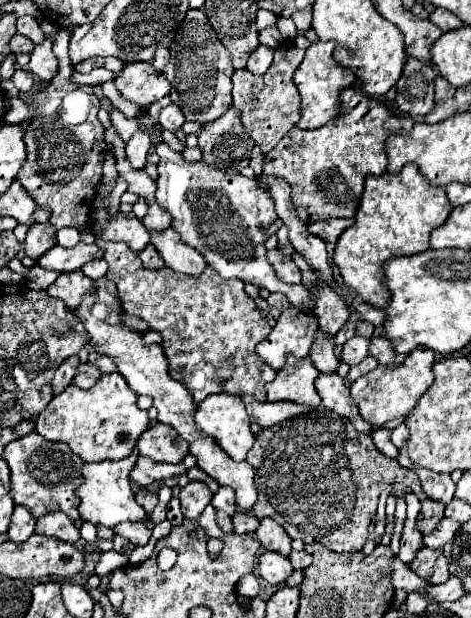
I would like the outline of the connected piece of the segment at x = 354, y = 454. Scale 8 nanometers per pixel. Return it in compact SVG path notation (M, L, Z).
M324 407L320 415L304 413L262 429L246 461L256 469L258 501L254 515L258 519L272 517L292 539L324 543L336 553L362 551L378 497L388 485L414 483L416 495L422 495L412 471L376 451L370 435L356 431L348 419Z

